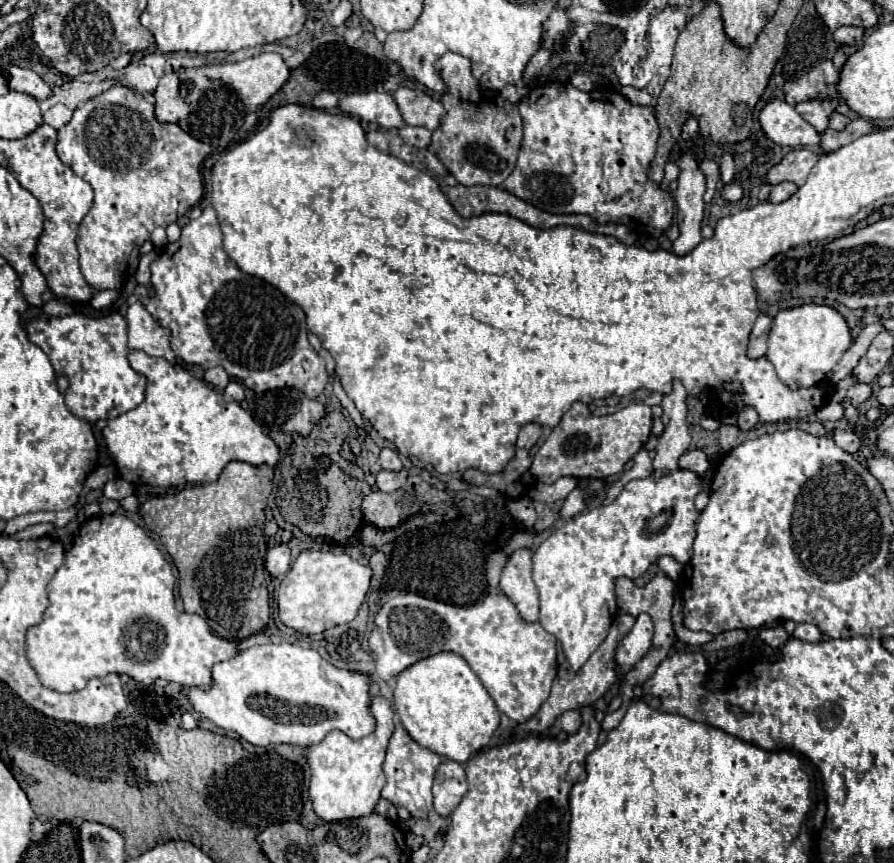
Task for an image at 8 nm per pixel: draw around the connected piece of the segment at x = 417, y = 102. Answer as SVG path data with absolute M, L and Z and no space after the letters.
M399 87L395 93L389 93L395 97L395 103L399 105L401 117L407 125L421 125L429 131L439 129L441 119L445 117L445 107L438 99L433 98L421 89L409 89Z

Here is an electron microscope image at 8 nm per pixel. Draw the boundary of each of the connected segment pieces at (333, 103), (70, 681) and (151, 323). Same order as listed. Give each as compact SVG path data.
M328 90L321 91L315 95L315 99L313 99L313 105L317 107L317 109L322 109L326 111L332 111L334 108L338 107L339 97L338 92L331 92Z
M113 513L105 517L87 519L63 565L47 585L51 607L47 607L43 623L27 629L27 657L35 667L41 683L61 693L83 689L93 677L109 673L129 675L137 683L149 687L157 679L179 685L211 685L211 667L223 659L235 657L235 643L211 633L205 619L199 615L185 615L175 609L175 575L169 561L159 551L153 537L149 537L129 517Z
M133 303L125 317L131 351L139 349L151 357L165 357L167 361L175 361L175 353L169 347L169 331L159 327L141 303Z

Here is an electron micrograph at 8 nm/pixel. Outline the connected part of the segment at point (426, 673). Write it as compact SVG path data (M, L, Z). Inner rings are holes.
M453 651L425 657L399 673L393 696L393 709L399 713L411 739L457 763L469 761L471 755L491 745L499 727L499 709L495 707L495 701L467 661Z

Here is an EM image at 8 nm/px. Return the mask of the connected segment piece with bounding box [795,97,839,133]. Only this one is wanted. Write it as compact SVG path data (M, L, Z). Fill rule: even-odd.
M833 97L833 99L809 99L809 101L795 105L795 109L803 119L807 119L807 123L811 123L817 131L823 133L829 127L829 117L837 109L837 105L839 105L837 97Z

